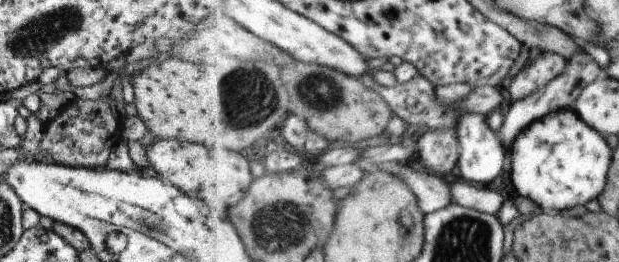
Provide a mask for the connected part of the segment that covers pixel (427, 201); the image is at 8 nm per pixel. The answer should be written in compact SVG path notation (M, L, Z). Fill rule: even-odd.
M407 162L395 163L392 166L417 195L420 209L426 215L454 203L451 185L445 181L445 177L432 175L428 170L416 171Z

